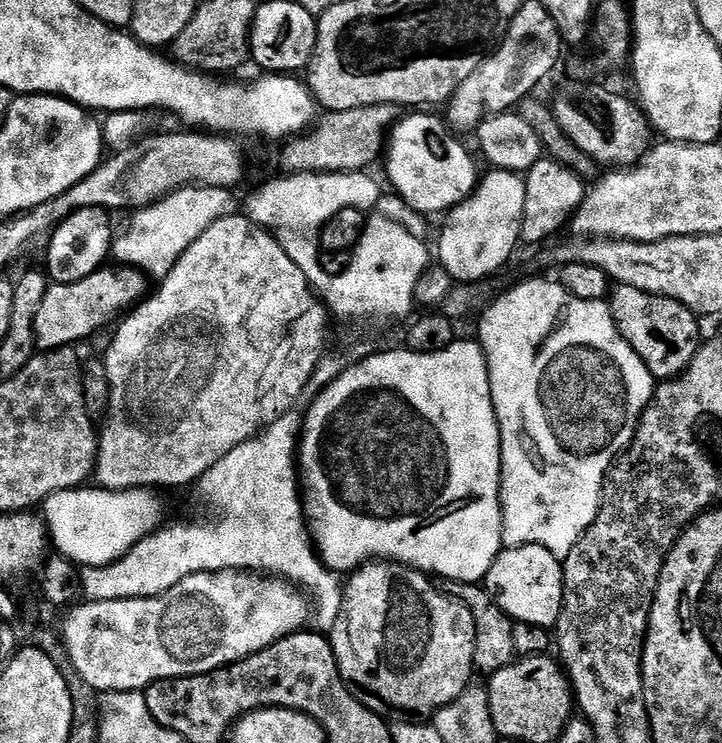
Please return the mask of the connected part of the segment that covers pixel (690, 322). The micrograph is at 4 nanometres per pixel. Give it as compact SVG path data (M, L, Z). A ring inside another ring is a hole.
M616 284L610 292L610 307L616 328L626 342L642 358L650 374L660 382L671 380L688 368L694 354L700 349L702 335L695 312L674 298L643 292L634 286Z

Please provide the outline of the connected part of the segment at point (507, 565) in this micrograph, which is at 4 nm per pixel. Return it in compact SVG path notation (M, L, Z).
M523 544L517 548L505 547L497 554L482 584L492 595L492 601L512 620L533 624L539 628L555 629L556 619L564 609L564 566L561 557L550 554L550 550L537 544Z

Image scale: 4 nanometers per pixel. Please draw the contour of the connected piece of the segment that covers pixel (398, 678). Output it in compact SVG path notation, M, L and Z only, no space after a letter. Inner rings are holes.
M369 562L356 569L347 577L346 587L343 589L340 612L331 621L330 639L336 665L340 671L344 685L350 690L350 694L358 702L362 702L374 714L384 717L389 722L400 722L407 718L412 722L428 722L435 717L438 710L442 710L450 702L454 702L473 683L474 677L474 650L476 649L476 627L472 611L459 600L453 600L451 596L445 596L439 587L431 584L429 577L425 573L408 567L407 564L397 564L395 562Z

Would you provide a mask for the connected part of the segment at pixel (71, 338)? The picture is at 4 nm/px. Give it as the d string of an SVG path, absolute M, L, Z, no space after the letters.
M111 266L99 268L94 274L90 274L73 284L49 283L46 298L42 298L42 306L38 306L38 318L34 318L36 346L40 352L52 352L56 348L79 345L79 340L94 335L99 328L106 327L112 319L115 321L117 318L123 317L125 313L145 299L146 293L149 291L149 277L135 266L116 267L118 268L111 268Z

